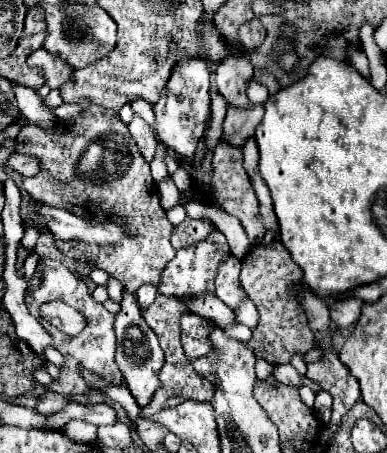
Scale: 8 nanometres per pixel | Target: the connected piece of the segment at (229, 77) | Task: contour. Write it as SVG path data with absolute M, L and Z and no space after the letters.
M227 56L221 60L215 76L215 88L225 96L225 100L231 106L251 106L251 102L245 96L247 82L253 78L253 66L249 60L237 58L237 56Z

